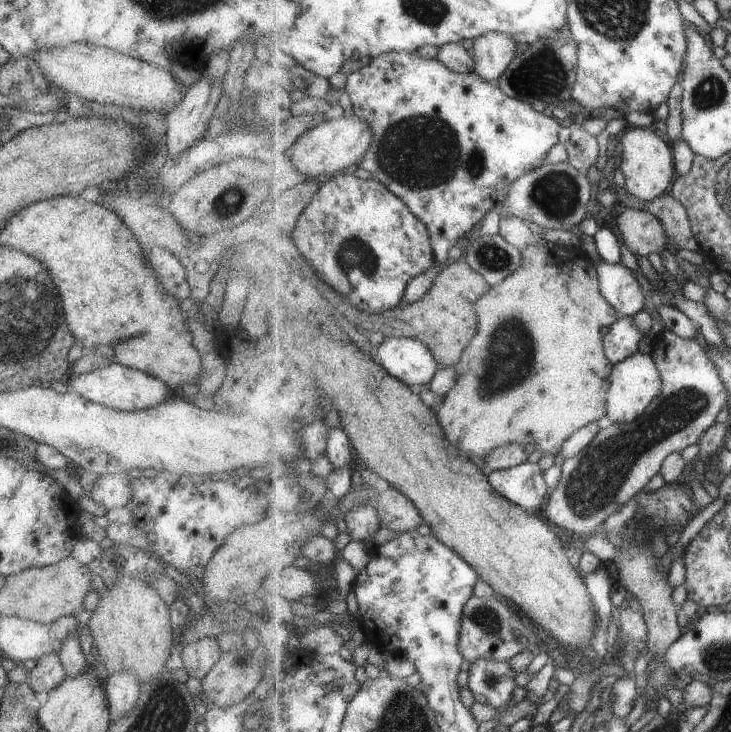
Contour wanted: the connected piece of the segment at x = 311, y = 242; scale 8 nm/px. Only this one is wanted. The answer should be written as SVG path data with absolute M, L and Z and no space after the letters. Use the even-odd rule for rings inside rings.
M351 171L333 176L330 182L322 186L290 234L295 239L297 250L314 266L318 276L332 284L338 293L346 294L351 304L359 310L370 314L382 314L402 305L411 282L440 264L429 226L412 212L410 206L383 182L374 178L356 178ZM329 215L337 220L334 231L326 230L324 225Z

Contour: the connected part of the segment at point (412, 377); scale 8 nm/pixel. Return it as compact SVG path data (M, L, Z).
M387 337L375 352L392 376L410 386L431 384L442 368L432 349L420 339Z

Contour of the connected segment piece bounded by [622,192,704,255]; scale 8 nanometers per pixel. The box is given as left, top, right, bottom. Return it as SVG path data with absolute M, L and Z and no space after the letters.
M671 192L663 194L649 204L643 204L640 198L632 195L622 203L627 209L648 210L656 214L664 222L666 232L670 234L670 250L673 253L680 255L684 249L704 253L703 246L694 234L688 209L684 202Z

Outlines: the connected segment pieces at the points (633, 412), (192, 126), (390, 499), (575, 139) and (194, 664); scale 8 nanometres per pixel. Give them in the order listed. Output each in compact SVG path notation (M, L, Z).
M638 352L634 356L615 364L614 374L611 376L611 391L609 392L609 422L626 424L638 420L648 412L656 398L664 392L663 373L656 364L652 353Z
M202 77L194 86L185 92L183 99L177 106L173 106L167 116L167 153L170 158L176 158L178 154L182 154L186 148L196 144L198 140L208 136L208 126L210 120L215 113L218 101L224 96L224 84L222 82L211 82L208 78Z
M394 486L378 493L376 503L382 527L386 529L400 533L412 532L425 522L417 504Z
M582 121L573 127L572 139L565 146L568 161L583 173L587 173L592 166L596 166L600 158L600 142L598 136L592 135L586 128L582 128Z
M205 637L191 643L184 644L177 652L183 661L189 676L201 680L212 670L220 660L221 648L214 637Z

